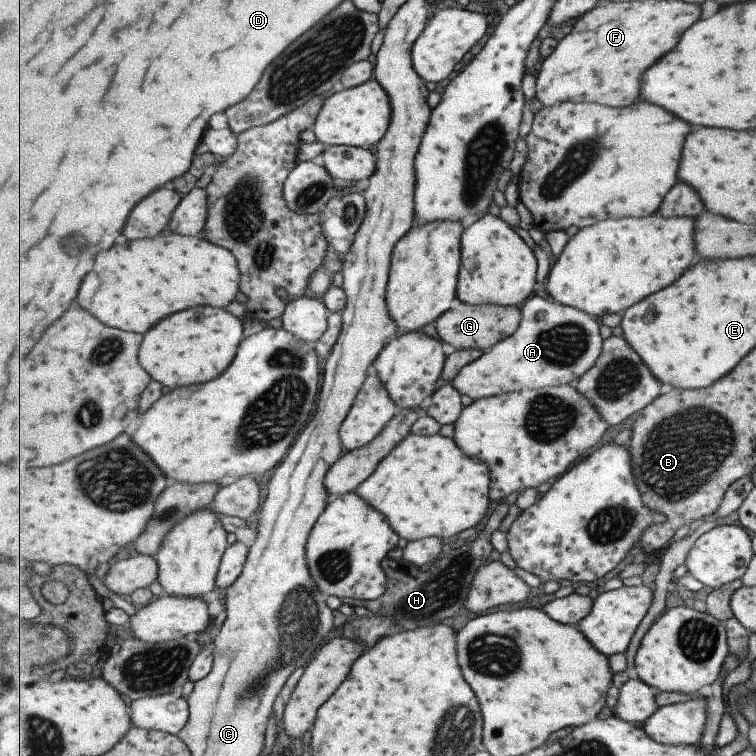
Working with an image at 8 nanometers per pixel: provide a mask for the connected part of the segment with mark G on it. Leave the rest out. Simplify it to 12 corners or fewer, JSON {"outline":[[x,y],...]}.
{"outline":[[461,301],[436,321],[455,350],[489,351],[520,328],[523,310]]}

